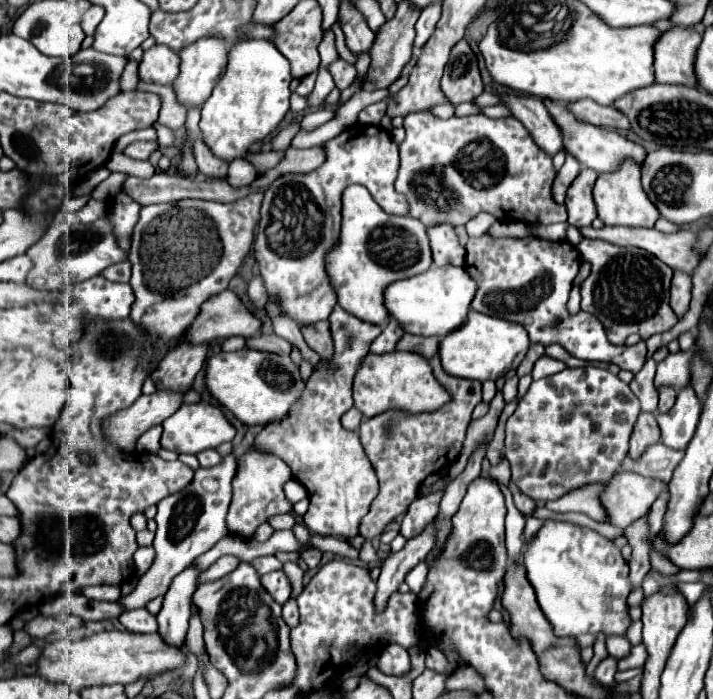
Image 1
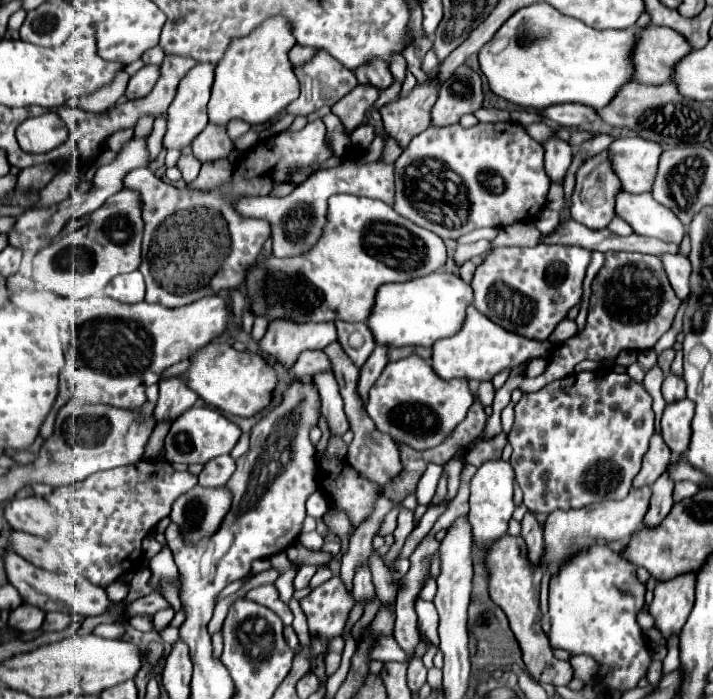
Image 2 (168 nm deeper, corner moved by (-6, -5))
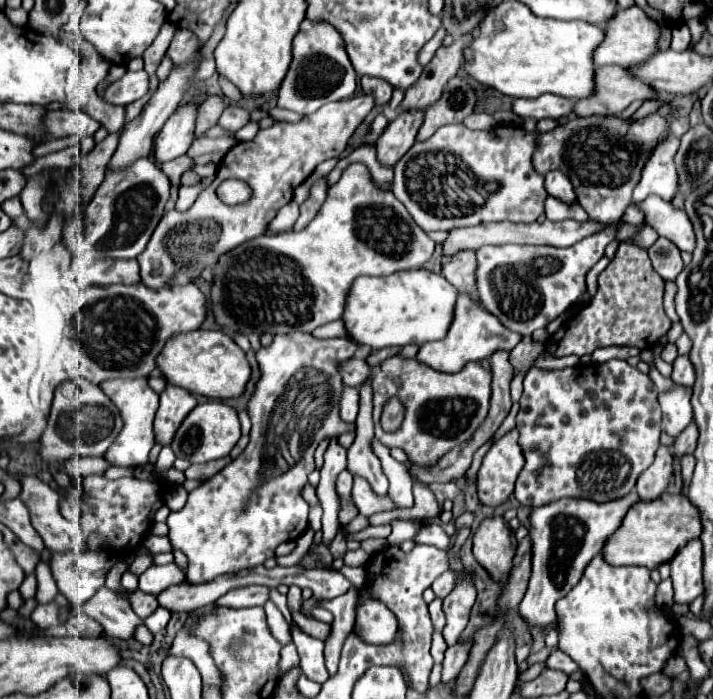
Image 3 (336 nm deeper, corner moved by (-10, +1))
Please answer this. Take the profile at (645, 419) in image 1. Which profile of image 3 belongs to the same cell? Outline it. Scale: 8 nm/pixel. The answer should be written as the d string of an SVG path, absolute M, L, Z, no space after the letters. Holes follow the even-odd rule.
M658 446L654 462L648 470L644 470L636 482L636 492L640 494L642 500L654 500L662 492L668 490L670 486L670 476L672 476L672 452L668 446Z

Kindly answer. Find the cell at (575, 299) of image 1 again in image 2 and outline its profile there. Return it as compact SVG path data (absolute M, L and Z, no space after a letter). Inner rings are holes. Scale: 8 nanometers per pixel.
M561 321L549 336L548 341L553 344L560 344L576 334L577 330L577 324L573 321Z

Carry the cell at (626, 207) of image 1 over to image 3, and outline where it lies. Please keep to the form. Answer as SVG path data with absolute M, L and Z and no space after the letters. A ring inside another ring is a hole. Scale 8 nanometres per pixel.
M648 196L636 204L644 214L644 224L654 228L660 236L674 242L680 250L692 252L696 246L690 218L684 208L676 208L672 202L662 200L660 196Z

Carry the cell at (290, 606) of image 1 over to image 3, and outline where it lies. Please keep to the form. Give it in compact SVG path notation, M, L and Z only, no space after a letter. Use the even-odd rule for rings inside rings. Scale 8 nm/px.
M294 642L286 644L286 646L282 648L282 674L284 674L284 670L298 666L298 662L300 662L300 658L298 658L298 652L296 652Z

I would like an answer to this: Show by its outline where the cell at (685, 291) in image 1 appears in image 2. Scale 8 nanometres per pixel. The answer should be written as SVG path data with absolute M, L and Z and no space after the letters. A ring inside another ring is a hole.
M666 254L666 256L660 256L664 268L666 268L666 274L668 274L668 280L670 280L670 286L674 288L674 294L684 300L688 296L688 276L690 276L690 260L686 256L678 256L678 254Z

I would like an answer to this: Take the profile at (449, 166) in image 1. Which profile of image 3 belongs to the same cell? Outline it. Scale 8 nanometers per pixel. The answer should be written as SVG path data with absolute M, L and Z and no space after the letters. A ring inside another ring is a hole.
M452 124L438 128L428 140L416 142L396 164L392 192L406 206L410 216L426 232L432 230L452 230L464 226L476 226L486 222L534 222L544 214L544 200L548 192L544 188L544 176L536 172L532 164L532 154L538 148L538 130L526 132L520 126L498 124L492 130L468 130L464 124ZM464 176L480 176L480 192L470 182L464 182Z

